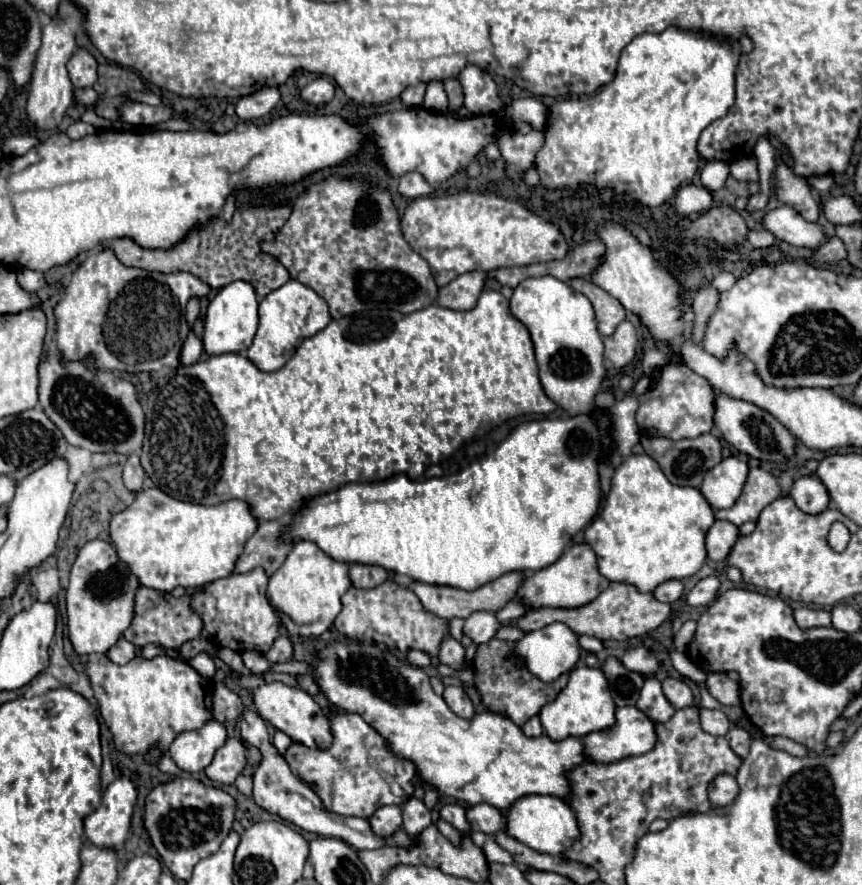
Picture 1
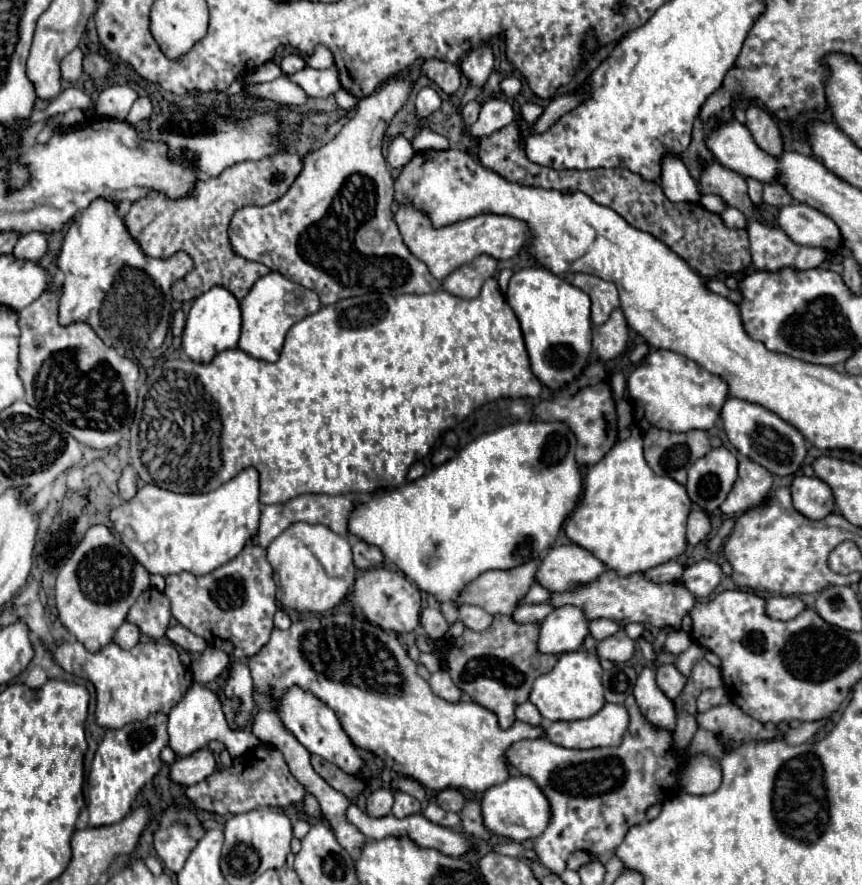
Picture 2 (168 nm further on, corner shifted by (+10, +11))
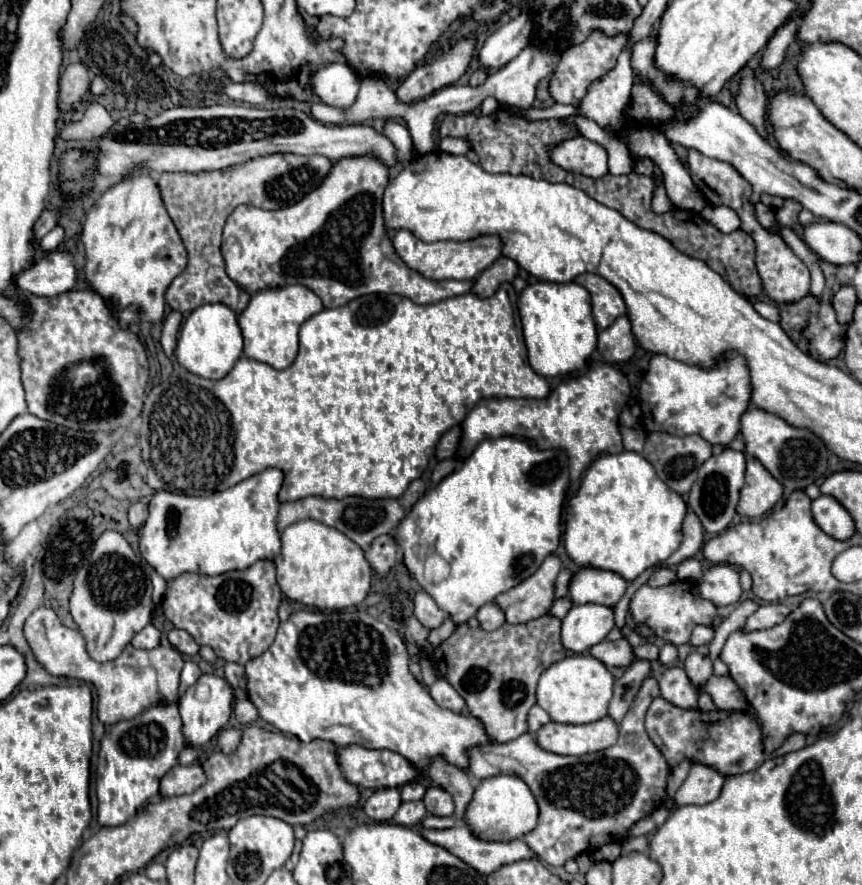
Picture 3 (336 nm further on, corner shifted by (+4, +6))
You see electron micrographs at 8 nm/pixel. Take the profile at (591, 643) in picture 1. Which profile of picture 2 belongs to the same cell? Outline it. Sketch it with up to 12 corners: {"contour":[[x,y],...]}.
{"contour":[[608,619],[590,621],[590,637],[600,643],[620,629]]}

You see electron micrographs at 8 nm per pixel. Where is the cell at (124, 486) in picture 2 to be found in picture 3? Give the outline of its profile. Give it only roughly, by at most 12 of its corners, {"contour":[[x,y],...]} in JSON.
{"contour":[[142,502],[130,506],[128,518],[138,532],[148,516],[148,506]]}

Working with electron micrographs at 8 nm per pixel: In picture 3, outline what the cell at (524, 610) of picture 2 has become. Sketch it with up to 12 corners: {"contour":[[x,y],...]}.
{"contour":[[568,596],[554,600],[550,614],[564,618],[572,600]]}

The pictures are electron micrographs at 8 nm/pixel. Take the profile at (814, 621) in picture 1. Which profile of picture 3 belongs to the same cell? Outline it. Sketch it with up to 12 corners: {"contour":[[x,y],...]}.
{"contour":[[762,604],[746,618],[742,632],[780,624],[790,608],[786,604]]}

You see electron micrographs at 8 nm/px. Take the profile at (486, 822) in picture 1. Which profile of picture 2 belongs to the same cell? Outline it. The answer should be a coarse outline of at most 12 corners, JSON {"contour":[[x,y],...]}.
{"contour":[[446,789],[436,803],[446,811],[460,813],[464,799],[458,789]]}

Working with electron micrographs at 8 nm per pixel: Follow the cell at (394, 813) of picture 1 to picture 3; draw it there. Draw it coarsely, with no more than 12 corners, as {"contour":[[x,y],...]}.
{"contour":[[398,788],[376,790],[364,804],[368,818],[390,822],[400,808]]}

